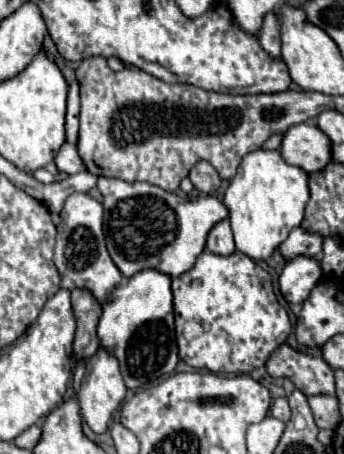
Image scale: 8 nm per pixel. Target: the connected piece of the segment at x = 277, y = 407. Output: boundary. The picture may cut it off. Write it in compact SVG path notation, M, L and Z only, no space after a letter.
M274 399L274 405L272 405L270 415L286 423L286 421L290 419L290 407L288 407L288 399Z

